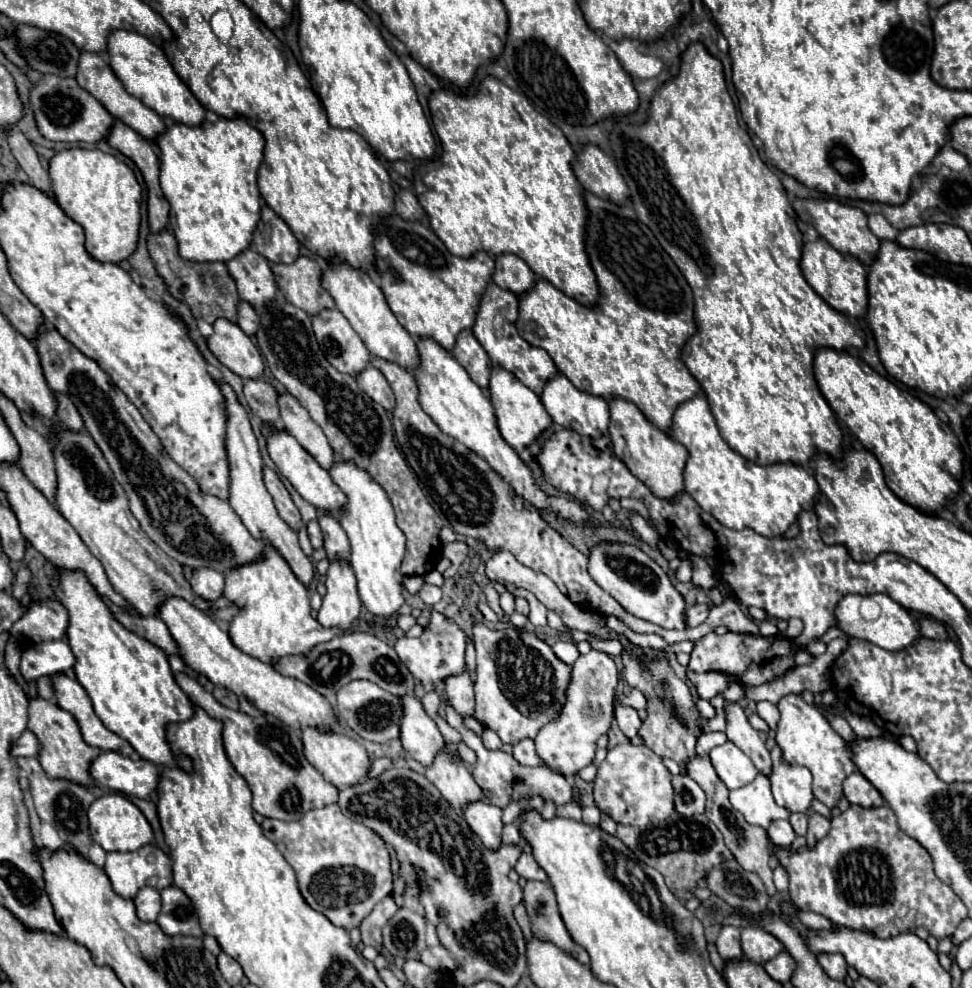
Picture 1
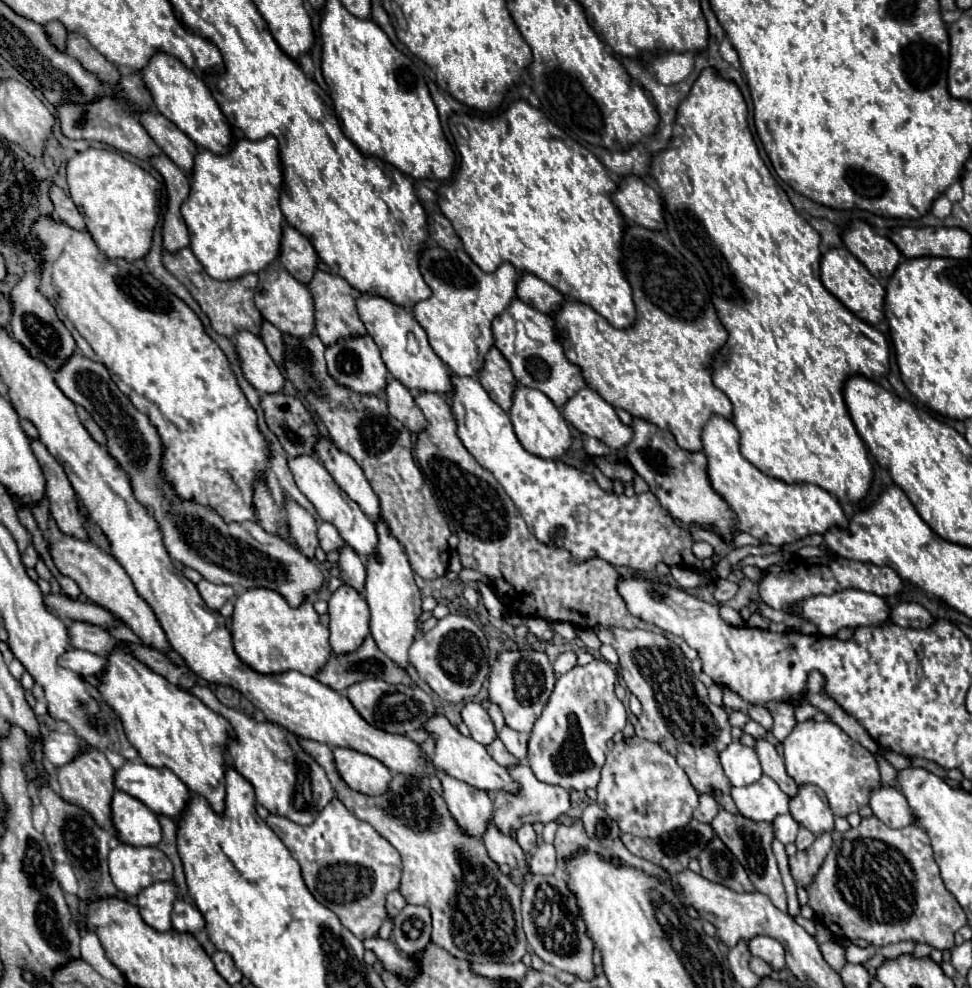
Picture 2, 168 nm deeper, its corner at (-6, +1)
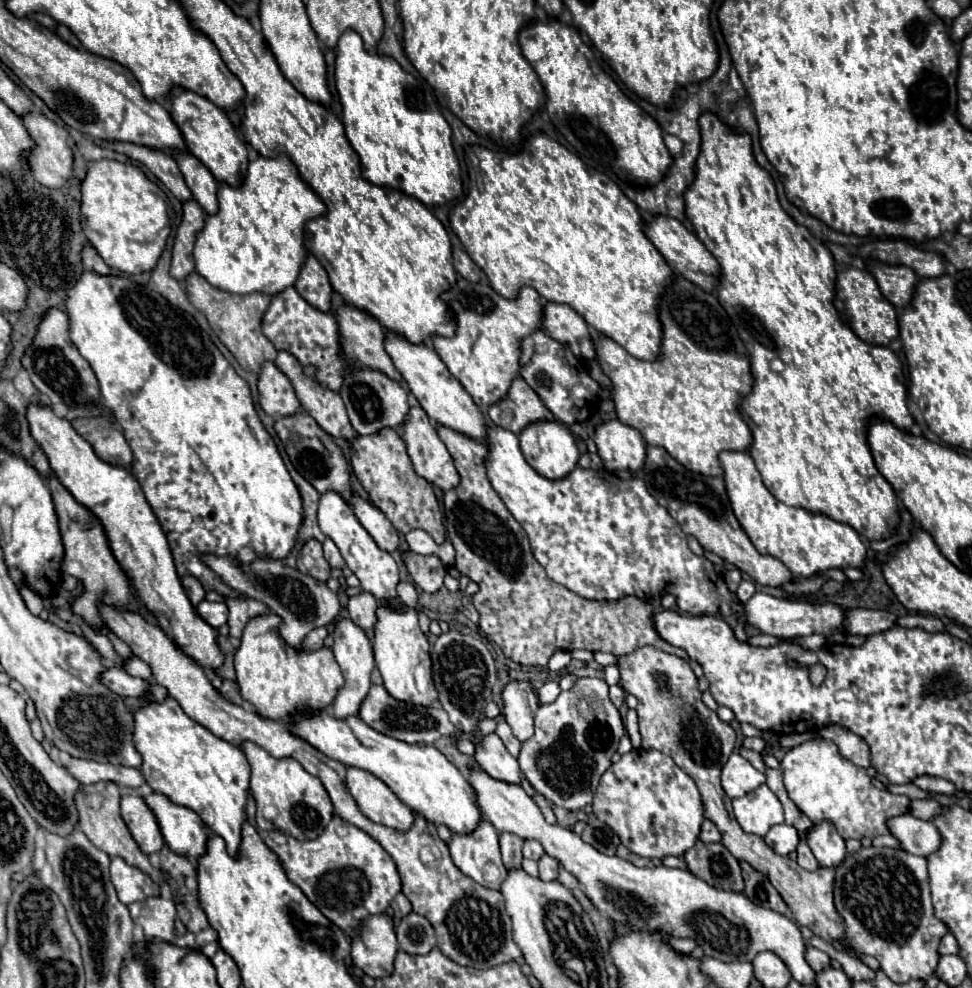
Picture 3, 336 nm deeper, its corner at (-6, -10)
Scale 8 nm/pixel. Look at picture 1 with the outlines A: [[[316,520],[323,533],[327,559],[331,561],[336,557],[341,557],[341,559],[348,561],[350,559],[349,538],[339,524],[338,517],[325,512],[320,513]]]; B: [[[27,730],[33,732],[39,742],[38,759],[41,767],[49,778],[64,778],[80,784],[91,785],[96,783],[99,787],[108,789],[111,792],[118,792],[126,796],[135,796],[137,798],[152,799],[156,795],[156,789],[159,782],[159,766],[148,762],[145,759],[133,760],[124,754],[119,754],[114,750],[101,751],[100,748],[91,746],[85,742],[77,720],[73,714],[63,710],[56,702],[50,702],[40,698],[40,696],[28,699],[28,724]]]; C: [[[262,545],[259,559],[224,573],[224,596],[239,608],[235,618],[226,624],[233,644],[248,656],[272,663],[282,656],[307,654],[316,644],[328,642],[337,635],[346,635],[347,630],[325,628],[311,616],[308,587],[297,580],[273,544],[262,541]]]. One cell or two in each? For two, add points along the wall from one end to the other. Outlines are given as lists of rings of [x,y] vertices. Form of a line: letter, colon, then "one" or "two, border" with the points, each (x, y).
A: one
B: two, border (101, 752), (88, 765), (88, 774), (94, 782)
C: one

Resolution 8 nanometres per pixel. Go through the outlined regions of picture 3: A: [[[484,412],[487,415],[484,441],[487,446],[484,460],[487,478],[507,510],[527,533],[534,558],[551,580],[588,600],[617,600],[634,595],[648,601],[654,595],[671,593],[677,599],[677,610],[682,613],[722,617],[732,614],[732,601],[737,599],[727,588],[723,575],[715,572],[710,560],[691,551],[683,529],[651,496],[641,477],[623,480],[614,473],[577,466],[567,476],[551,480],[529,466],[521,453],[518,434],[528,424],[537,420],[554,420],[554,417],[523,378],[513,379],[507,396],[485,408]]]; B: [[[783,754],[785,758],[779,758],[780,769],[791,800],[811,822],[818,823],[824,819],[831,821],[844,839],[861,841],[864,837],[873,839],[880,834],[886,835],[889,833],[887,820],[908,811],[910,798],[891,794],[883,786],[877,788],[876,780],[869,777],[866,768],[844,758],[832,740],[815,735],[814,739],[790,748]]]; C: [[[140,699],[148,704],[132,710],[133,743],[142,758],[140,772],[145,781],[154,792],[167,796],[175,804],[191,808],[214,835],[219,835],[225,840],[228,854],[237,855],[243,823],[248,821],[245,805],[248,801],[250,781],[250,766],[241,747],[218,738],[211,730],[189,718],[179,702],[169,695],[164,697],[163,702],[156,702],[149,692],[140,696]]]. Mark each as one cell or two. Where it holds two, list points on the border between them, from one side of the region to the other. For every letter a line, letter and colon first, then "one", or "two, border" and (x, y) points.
A: two, border (487, 421), (489, 420), (517, 435)
B: one
C: one

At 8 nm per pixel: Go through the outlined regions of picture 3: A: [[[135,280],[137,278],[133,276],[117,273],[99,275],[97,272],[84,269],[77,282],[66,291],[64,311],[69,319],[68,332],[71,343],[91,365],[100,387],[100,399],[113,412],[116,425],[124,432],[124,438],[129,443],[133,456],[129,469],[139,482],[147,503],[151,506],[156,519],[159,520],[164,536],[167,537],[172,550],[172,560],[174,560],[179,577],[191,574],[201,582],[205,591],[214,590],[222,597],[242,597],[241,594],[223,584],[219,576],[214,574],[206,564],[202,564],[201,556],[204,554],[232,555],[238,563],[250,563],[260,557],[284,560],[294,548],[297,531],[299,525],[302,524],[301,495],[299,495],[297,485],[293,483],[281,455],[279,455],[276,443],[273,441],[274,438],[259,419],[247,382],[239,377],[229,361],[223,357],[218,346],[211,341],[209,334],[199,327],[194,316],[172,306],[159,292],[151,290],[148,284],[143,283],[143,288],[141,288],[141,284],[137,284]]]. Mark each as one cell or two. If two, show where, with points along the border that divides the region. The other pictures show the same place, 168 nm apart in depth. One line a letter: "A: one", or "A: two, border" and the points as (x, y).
A: one

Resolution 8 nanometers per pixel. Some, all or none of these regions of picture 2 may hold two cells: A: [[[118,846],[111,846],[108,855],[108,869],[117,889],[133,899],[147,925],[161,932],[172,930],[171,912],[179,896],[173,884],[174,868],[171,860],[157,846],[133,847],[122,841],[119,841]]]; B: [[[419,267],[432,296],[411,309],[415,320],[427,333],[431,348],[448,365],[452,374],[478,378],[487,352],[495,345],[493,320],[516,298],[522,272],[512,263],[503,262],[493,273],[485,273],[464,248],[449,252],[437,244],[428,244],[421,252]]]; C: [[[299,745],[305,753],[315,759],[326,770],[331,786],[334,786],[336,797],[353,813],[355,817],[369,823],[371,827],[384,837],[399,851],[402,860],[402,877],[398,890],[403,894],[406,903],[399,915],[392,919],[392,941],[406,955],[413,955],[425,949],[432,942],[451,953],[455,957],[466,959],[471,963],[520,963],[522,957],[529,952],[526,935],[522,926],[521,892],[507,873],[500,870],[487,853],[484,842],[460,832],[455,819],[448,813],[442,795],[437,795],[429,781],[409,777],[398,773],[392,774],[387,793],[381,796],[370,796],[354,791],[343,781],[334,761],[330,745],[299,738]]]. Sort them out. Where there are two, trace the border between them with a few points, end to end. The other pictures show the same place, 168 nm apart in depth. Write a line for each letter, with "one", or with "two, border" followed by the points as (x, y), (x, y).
A: two, border (172, 882), (168, 880), (154, 882), (146, 886), (133, 899)
B: one
C: two, border (408, 904), (424, 906), (430, 913), (431, 941)

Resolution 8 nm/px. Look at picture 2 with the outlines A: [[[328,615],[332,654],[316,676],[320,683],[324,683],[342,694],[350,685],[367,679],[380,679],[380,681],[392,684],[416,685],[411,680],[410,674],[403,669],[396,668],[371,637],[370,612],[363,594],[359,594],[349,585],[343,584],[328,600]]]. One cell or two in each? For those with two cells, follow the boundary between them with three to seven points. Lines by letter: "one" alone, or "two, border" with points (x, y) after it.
A: two, border (369, 633), (354, 651), (348, 652), (345, 655), (332, 653)

